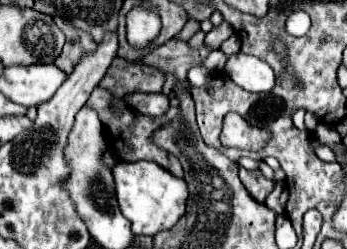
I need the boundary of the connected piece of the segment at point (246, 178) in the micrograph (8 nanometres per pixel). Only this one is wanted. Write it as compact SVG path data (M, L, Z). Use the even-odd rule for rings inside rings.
M240 168L240 180L246 186L246 190L254 196L254 200L258 200L258 202L264 202L264 198L274 188L274 182L268 180L268 178L264 178L262 172L258 172L258 170L256 172L250 172L246 168Z

